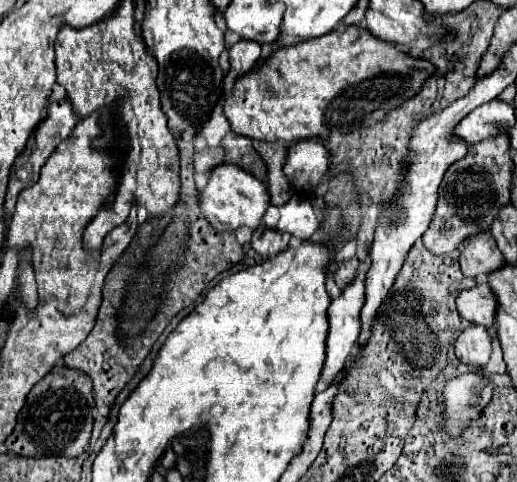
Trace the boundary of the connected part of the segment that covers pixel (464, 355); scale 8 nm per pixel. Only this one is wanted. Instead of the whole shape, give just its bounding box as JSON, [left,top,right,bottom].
[453,324,491,368]

